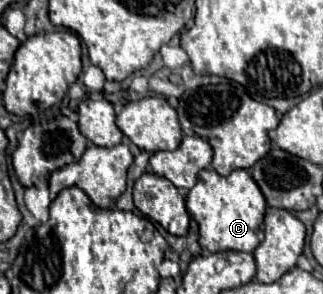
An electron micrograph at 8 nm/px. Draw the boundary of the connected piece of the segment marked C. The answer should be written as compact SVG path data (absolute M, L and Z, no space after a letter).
M212 168L198 174L198 184L186 196L186 208L198 222L198 242L208 252L254 252L262 242L262 220L266 200L246 170L234 170L228 176L218 176Z

